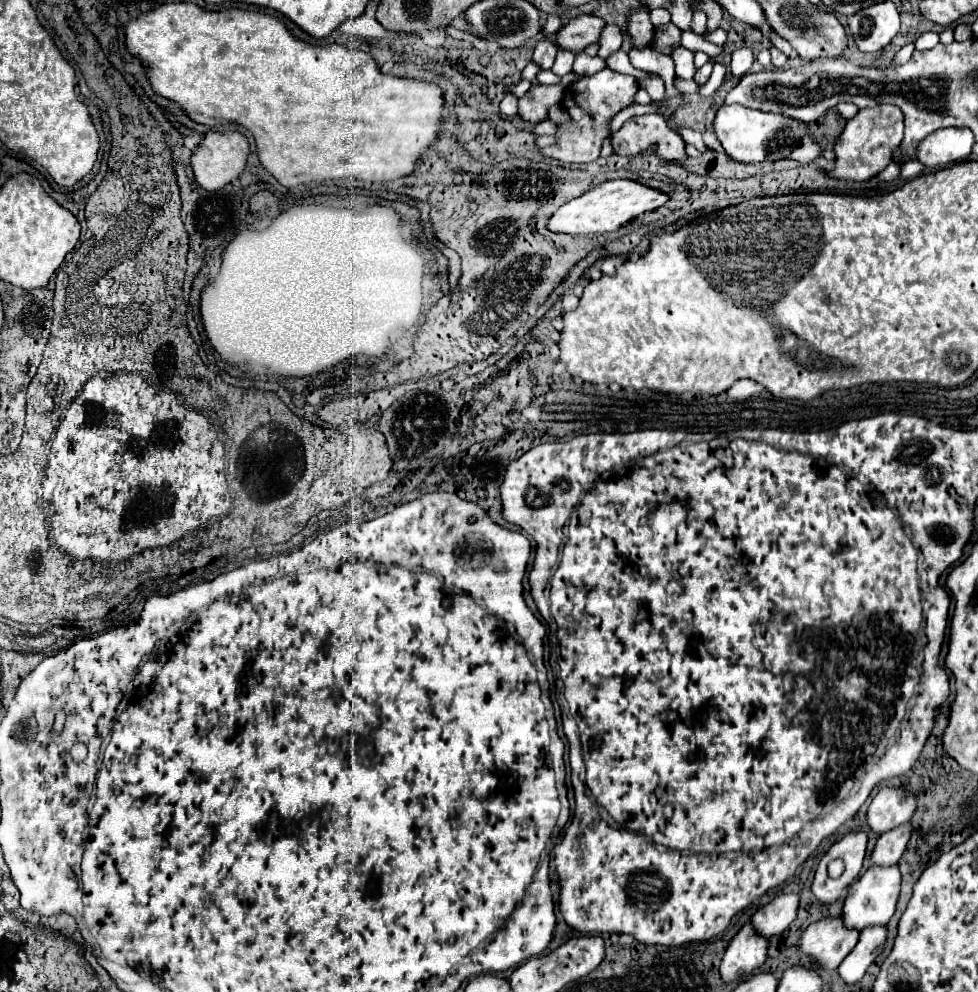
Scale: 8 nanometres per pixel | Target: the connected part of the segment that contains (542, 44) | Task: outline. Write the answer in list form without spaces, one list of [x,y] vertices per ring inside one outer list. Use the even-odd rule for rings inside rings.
[[[542,38],[538,40],[536,44],[536,50],[534,50],[534,62],[540,64],[544,70],[550,70],[552,64],[554,64],[554,58],[558,54],[558,46],[554,46],[554,40],[552,38]]]

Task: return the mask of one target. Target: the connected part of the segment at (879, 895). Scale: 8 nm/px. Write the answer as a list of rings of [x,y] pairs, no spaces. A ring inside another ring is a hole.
[[[870,866],[862,874],[862,878],[848,888],[848,896],[846,896],[844,912],[842,912],[844,926],[848,926],[850,930],[858,930],[858,932],[868,928],[868,926],[886,926],[896,910],[898,894],[900,894],[900,870],[898,870],[898,866],[890,866],[890,868]]]

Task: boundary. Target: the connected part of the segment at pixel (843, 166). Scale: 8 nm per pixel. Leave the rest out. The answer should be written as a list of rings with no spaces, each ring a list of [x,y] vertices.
[[[880,104],[872,108],[862,108],[852,120],[848,120],[844,132],[836,140],[834,146],[836,168],[830,172],[830,176],[846,180],[868,180],[876,176],[892,162],[892,154],[900,146],[902,136],[904,136],[904,114],[900,114],[898,106]]]

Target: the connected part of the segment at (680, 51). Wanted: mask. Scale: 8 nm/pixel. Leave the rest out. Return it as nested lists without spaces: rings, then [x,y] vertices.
[[[676,48],[674,52],[672,52],[672,60],[674,60],[674,64],[676,64],[676,76],[678,78],[686,78],[686,80],[690,80],[690,78],[694,78],[694,74],[696,74],[696,66],[694,66],[694,52],[690,52],[690,50],[686,50],[686,48]]]

